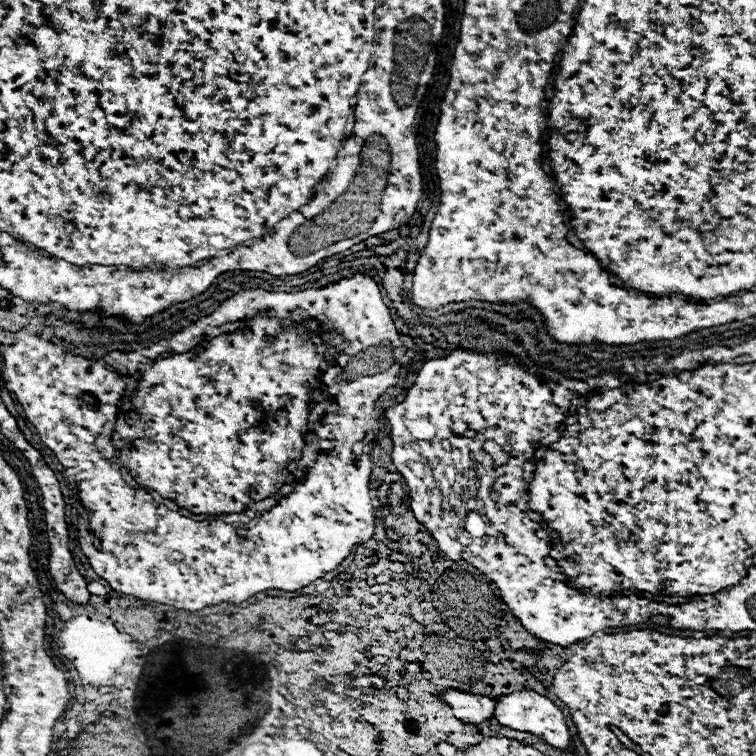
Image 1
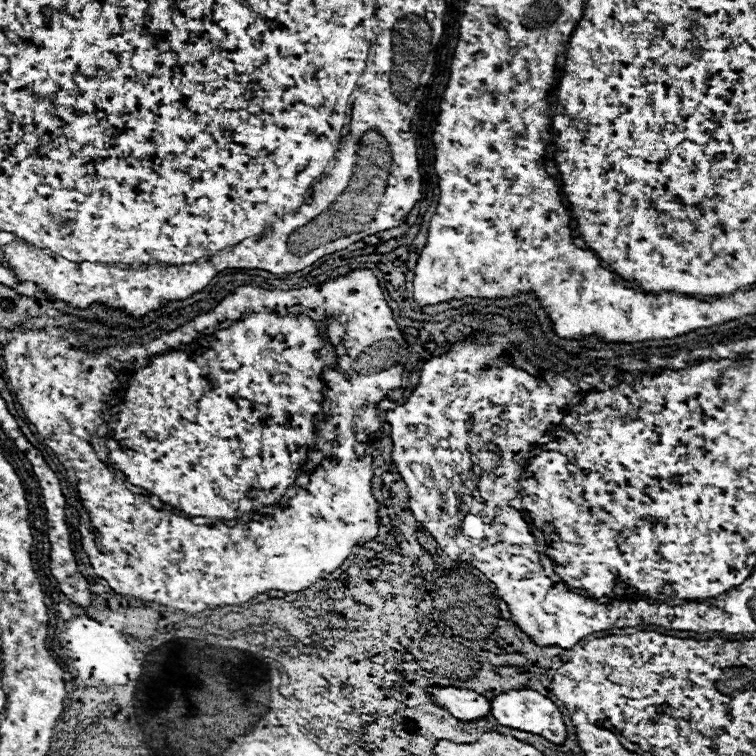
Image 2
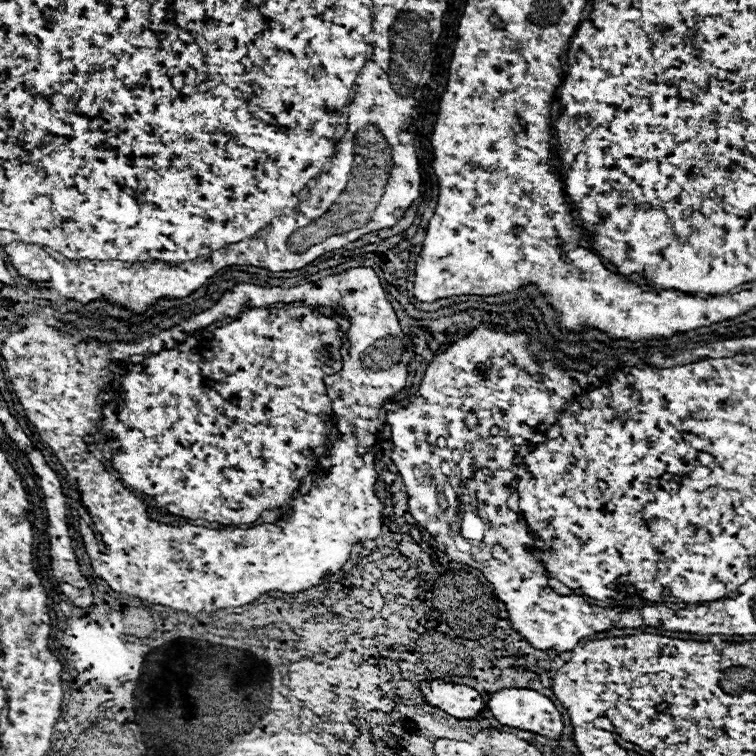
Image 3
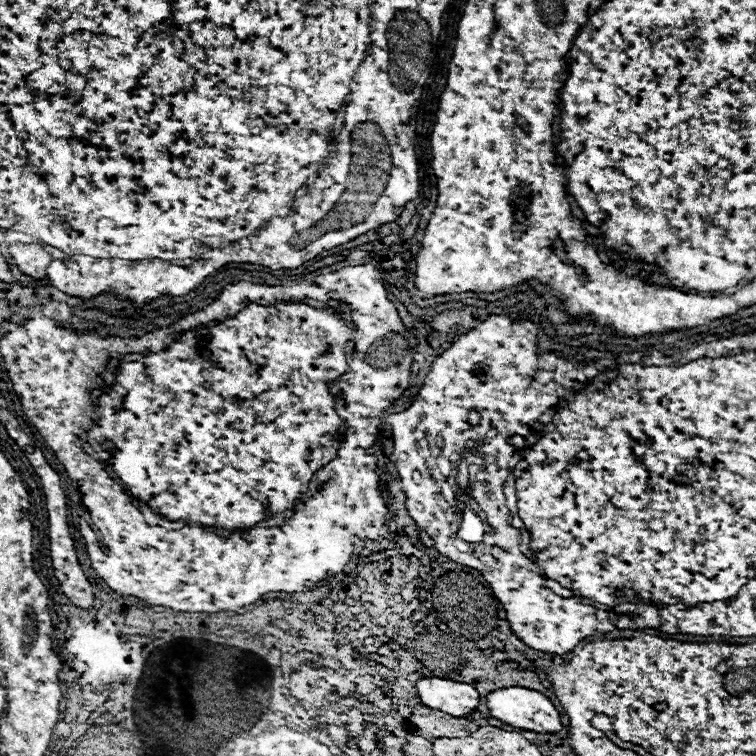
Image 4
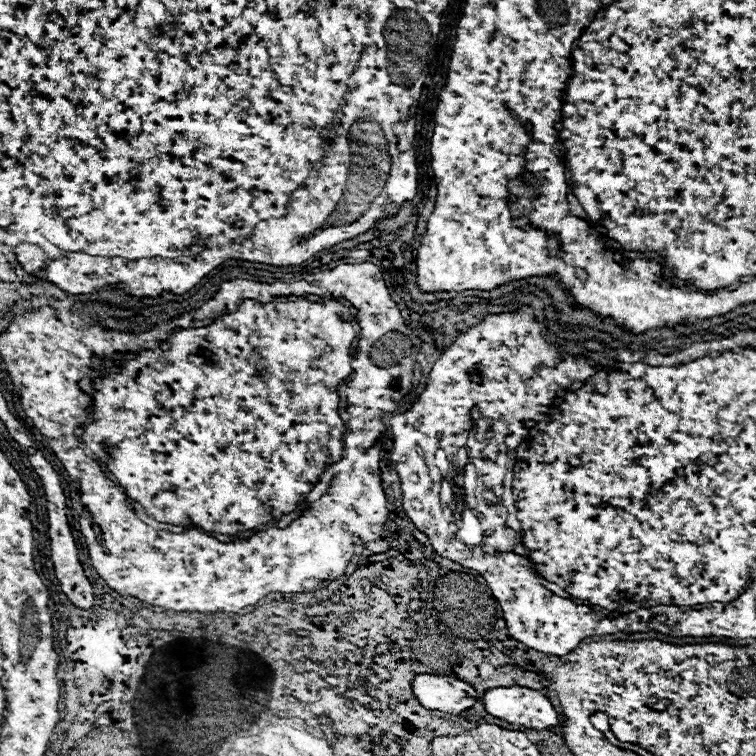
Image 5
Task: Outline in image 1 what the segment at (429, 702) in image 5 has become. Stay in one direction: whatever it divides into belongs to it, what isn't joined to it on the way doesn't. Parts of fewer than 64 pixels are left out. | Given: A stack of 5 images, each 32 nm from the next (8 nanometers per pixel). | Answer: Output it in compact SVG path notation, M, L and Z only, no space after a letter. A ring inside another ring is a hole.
M448 690L444 694L444 700L454 710L454 716L466 724L488 722L494 716L494 708L496 708L494 698L478 696L478 694L470 694L470 692L460 692L460 690Z

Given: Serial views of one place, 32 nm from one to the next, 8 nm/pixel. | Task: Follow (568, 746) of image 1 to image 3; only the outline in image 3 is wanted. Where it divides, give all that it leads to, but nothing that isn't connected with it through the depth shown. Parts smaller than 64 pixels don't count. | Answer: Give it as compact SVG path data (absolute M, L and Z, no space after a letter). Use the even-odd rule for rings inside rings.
M528 688L500 690L500 692L490 696L488 708L500 724L510 726L510 728L520 728L520 730L534 732L534 734L540 734L540 736L546 736L546 738L552 738L552 740L560 740L560 736L564 732L562 714L554 706L554 702L550 698L546 698L544 694L536 692L536 690L528 690Z

